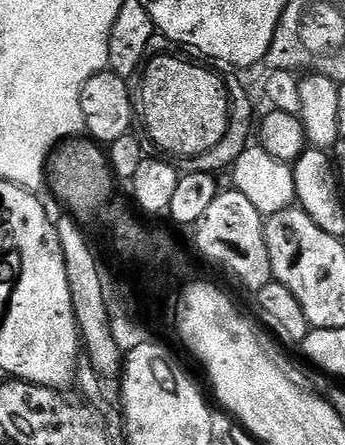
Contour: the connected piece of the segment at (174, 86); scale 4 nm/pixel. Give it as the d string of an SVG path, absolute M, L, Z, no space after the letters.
M169 54L149 58L141 77L138 103L142 105L146 131L166 151L165 154L177 158L193 156L212 149L222 141L229 127L231 103L220 73Z

